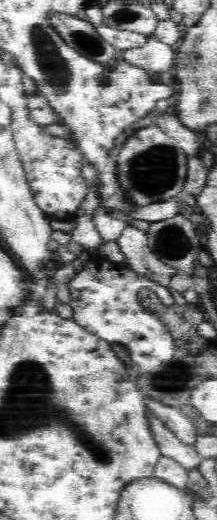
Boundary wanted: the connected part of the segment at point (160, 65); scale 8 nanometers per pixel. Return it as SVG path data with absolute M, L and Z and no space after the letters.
M153 36L142 46L119 52L119 57L132 64L143 66L157 75L160 72L171 72L174 56L174 50L170 45L160 42Z

